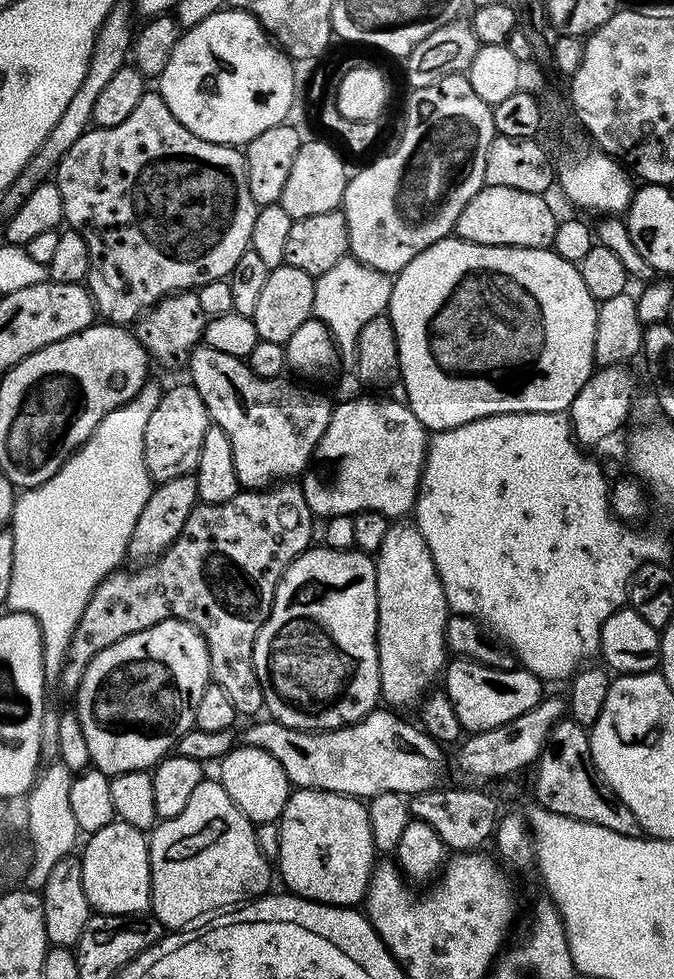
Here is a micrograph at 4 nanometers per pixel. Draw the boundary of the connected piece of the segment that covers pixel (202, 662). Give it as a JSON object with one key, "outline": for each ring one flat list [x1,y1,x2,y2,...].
{"outline":[[163,620,138,634,130,634,126,638,114,642,114,646,106,646,106,650,98,653,86,666,80,687,74,693,74,699,76,699,74,711,82,726,82,734,86,737,86,747,90,749,91,767,104,772,109,778,120,776,123,772,155,768,165,756,169,755,179,745,185,734,193,731,196,723,196,707,202,698,202,694,208,689,211,670,208,647,202,638,202,634,194,626,187,624,185,620]]}

